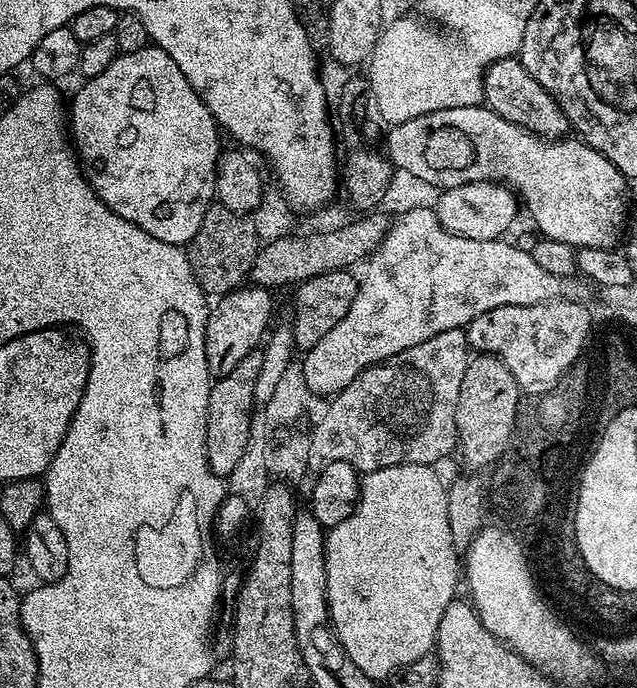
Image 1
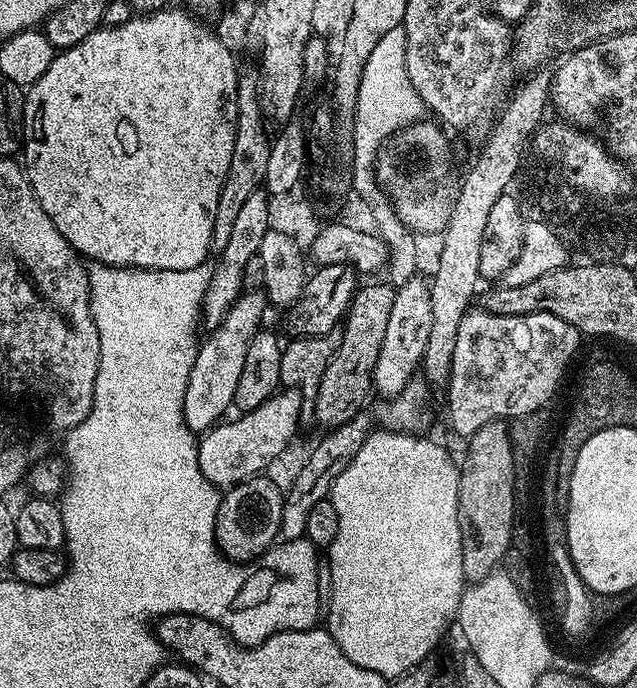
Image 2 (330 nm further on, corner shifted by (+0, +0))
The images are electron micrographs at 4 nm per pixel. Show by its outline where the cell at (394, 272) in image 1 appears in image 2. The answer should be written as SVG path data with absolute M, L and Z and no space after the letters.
M285 387L262 402L262 406L237 415L237 420L228 418L215 428L208 429L198 440L198 462L202 474L206 474L206 478L217 488L227 490L233 484L241 484L268 470L264 468L270 467L295 438L300 415L304 412L304 400L305 397L295 388Z

